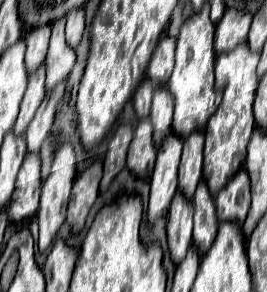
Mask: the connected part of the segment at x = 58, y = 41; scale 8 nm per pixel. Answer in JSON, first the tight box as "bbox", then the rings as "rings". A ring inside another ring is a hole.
{"bbox":[45,18,75,90],"rings":[[[59,18],[53,22],[49,52],[45,58],[47,66],[47,90],[51,90],[55,84],[59,84],[63,78],[69,76],[75,64],[75,50],[67,46],[65,42],[65,18]]]}

